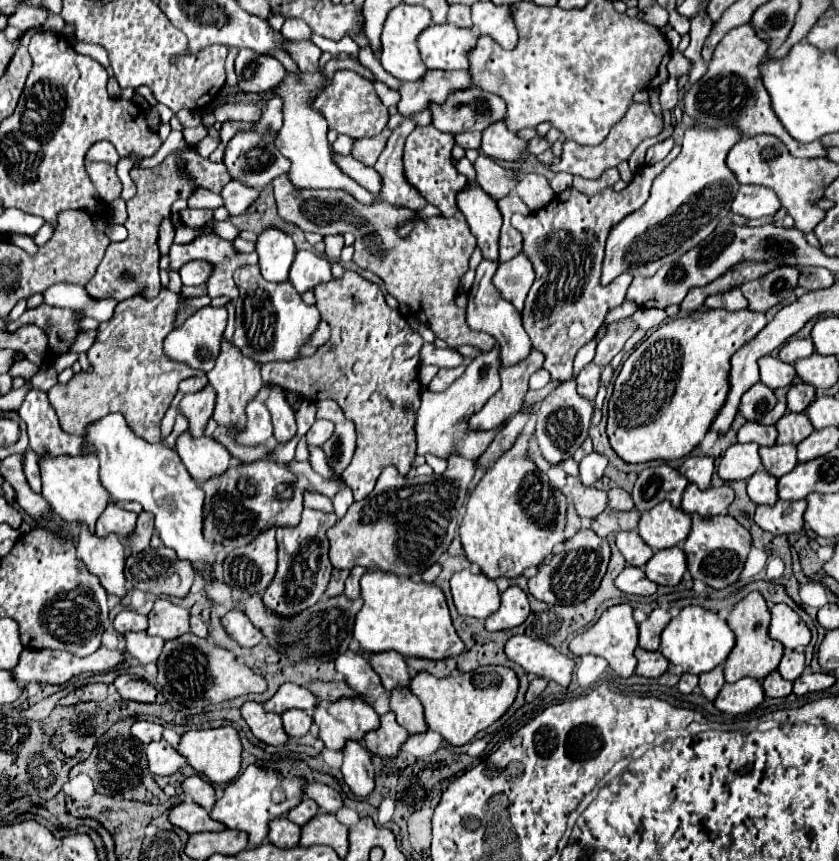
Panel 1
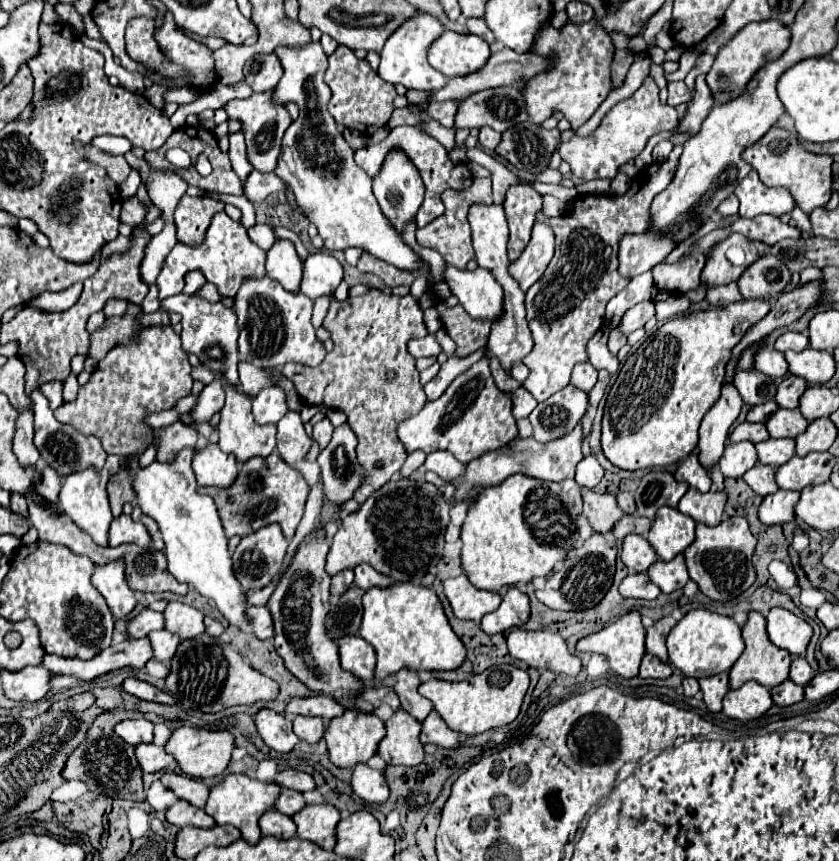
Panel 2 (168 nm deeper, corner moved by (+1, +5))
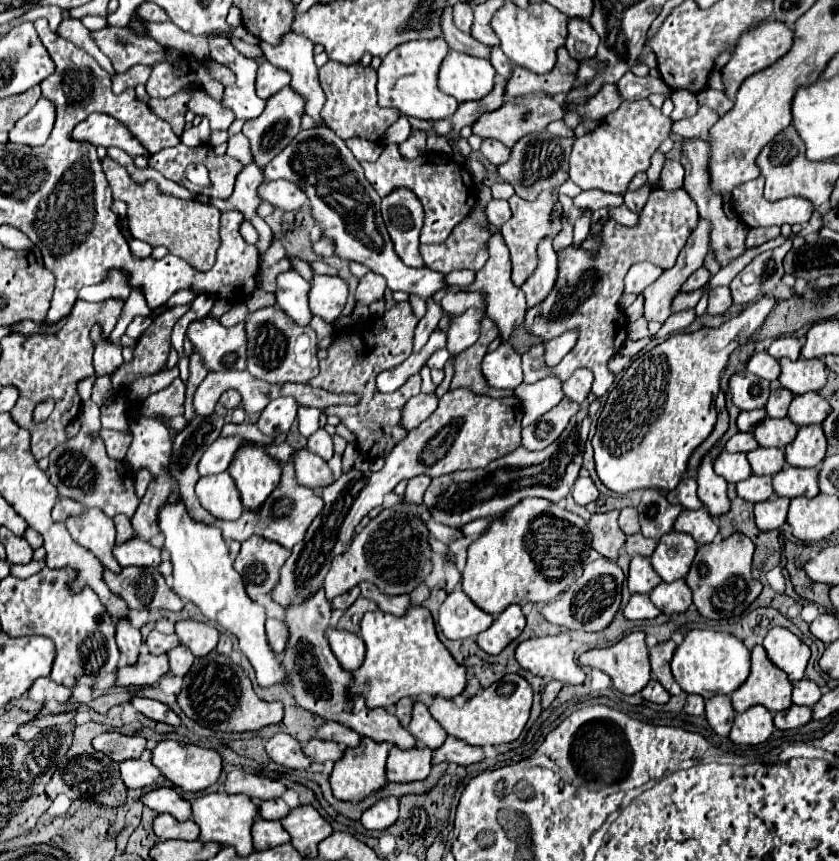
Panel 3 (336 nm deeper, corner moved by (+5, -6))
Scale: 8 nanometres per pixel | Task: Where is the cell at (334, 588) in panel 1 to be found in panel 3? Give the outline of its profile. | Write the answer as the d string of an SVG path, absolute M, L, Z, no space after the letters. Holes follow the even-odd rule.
M353 588L353 590L349 590L347 594L341 594L341 596L337 596L335 600L333 600L333 608L339 608L339 610L347 610L357 598L361 596L361 592L359 592L359 588Z

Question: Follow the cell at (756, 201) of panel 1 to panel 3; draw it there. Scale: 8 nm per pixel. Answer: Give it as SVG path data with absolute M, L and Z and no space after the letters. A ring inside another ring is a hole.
M763 176L743 182L733 190L733 210L749 228L757 226L783 226L783 224L805 224L813 214L813 204L807 198L785 198L769 202L763 196Z

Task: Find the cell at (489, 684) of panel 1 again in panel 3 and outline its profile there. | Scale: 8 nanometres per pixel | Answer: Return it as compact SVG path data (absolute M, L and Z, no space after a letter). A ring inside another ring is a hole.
M507 674L493 686L483 688L463 706L457 706L453 700L437 696L429 712L447 730L449 736L465 740L471 746L487 746L487 744L505 744L517 740L529 720L531 706L533 706L531 684L519 674Z

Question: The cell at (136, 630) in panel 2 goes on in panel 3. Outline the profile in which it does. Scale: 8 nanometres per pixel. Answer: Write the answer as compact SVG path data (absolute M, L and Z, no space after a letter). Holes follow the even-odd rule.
M153 630L147 636L147 648L151 654L167 654L171 648L179 646L179 638L175 634L163 634L159 630Z

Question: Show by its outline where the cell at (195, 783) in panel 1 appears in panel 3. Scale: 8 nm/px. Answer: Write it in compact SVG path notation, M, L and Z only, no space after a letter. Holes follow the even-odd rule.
M155 788L145 792L139 800L157 814L171 814L177 820L191 818L191 804L183 800L175 788Z

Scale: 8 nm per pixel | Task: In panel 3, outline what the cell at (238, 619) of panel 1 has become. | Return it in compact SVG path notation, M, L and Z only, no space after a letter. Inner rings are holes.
M267 620L267 638L271 648L281 656L283 648L287 646L287 624L283 620Z

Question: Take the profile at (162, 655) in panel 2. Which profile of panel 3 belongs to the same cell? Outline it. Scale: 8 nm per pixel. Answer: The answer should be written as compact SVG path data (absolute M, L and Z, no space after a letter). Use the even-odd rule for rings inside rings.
M177 646L171 652L167 652L169 662L171 662L171 674L175 676L185 676L191 670L191 664L195 664L195 656L187 646Z

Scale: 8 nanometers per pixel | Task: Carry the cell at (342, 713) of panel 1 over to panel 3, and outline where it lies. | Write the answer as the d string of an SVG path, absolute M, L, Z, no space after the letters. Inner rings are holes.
M363 738L359 748L349 748L345 750L343 760L335 762L335 768L329 776L331 780L331 788L333 788L333 796L337 800L343 802L361 802L367 796L371 796L373 792L381 790L387 784L387 776L385 776L385 764L387 764L387 752L389 752L389 744L377 744L369 738Z

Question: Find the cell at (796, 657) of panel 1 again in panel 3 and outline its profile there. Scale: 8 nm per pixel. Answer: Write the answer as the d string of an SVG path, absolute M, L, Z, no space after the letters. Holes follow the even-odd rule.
M803 678L793 684L793 702L797 706L809 706L813 708L821 700L821 690L815 682Z

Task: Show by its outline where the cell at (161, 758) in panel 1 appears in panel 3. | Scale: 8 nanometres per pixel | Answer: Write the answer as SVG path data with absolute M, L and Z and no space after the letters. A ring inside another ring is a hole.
M123 760L119 764L121 780L127 788L147 788L153 786L161 772L149 760Z

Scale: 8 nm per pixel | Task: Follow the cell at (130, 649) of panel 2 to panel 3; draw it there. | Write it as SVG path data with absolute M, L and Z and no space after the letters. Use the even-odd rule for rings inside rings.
M141 654L139 662L135 666L125 666L117 670L117 684L119 686L153 686L169 672L167 656L155 656L155 654Z

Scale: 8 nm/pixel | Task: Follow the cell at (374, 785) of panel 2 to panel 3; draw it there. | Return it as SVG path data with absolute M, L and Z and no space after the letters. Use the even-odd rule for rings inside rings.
M389 796L371 806L369 810L365 810L365 814L361 816L361 824L367 830L387 830L397 822L397 818L399 818L399 800Z

